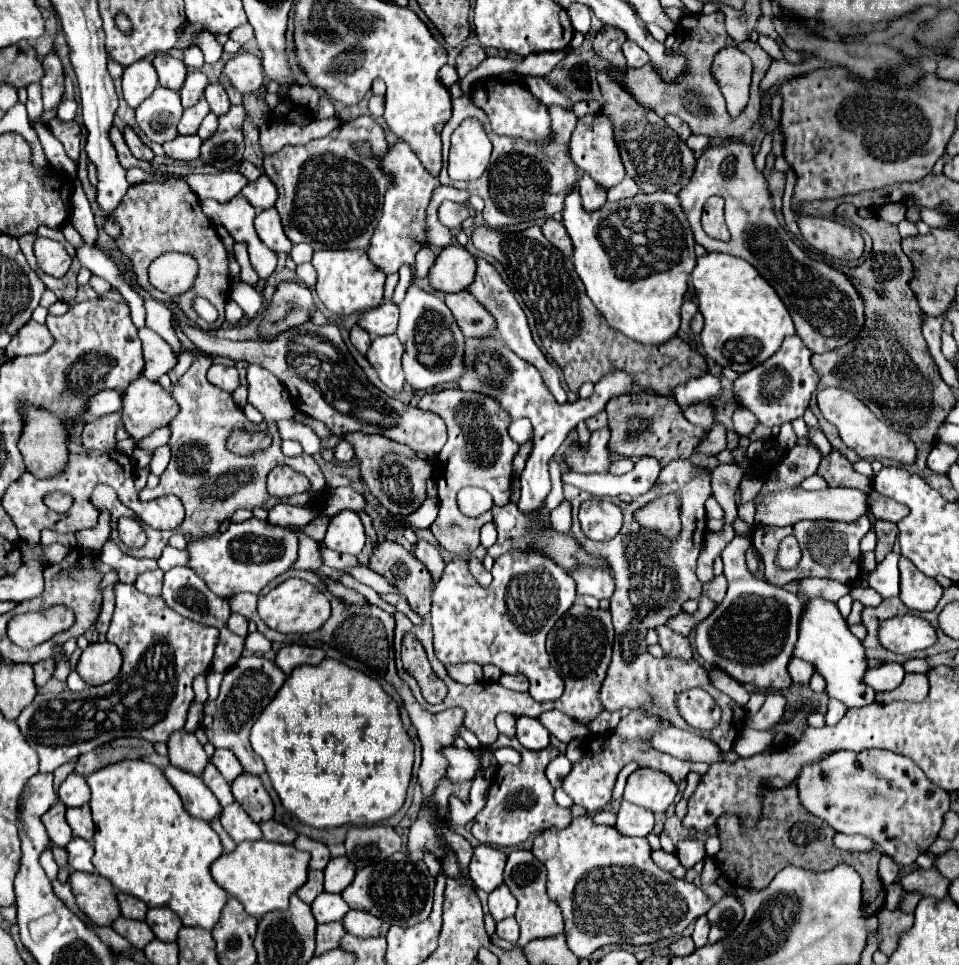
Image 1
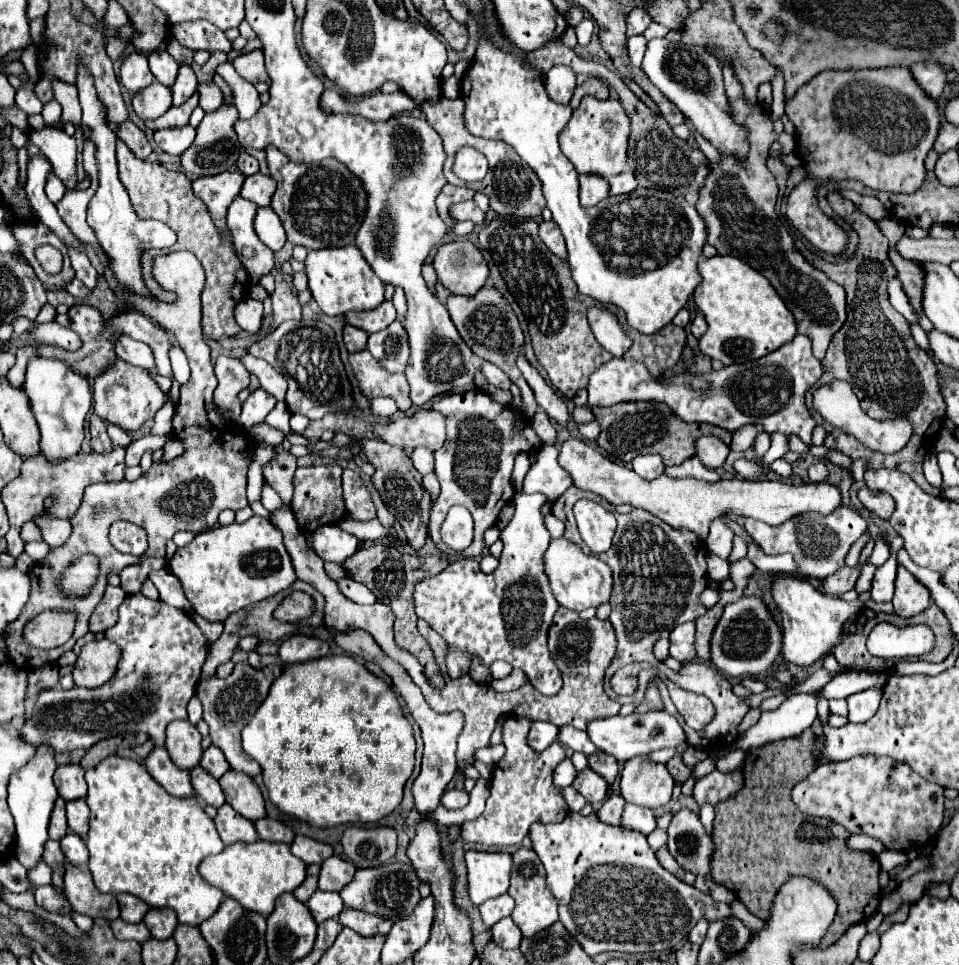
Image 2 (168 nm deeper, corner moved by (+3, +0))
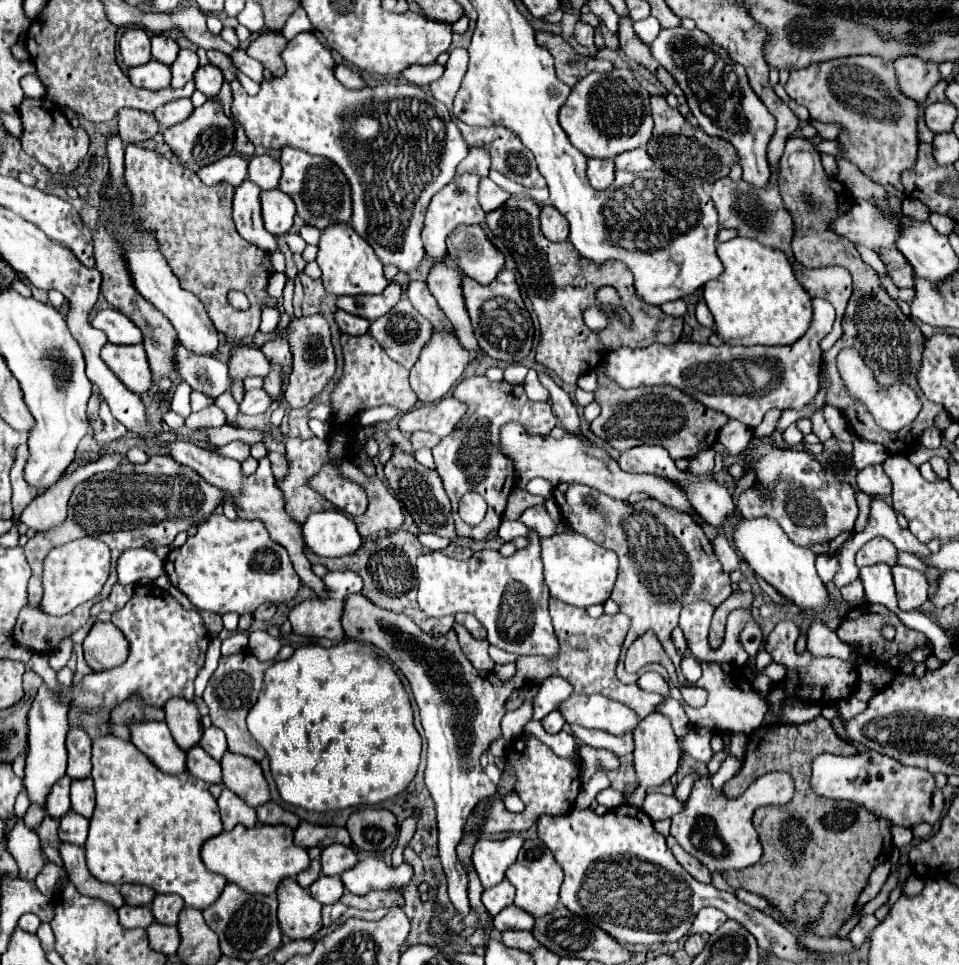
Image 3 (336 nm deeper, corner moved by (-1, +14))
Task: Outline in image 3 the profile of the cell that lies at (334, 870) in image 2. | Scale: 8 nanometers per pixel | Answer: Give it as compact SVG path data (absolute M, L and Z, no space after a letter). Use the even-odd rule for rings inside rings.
M330 844L322 850L322 874L340 876L356 864L356 854L352 848L342 844Z

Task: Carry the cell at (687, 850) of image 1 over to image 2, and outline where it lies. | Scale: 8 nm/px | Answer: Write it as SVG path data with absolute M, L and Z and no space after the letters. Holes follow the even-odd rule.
M682 808L672 818L668 828L668 850L684 870L700 876L710 872L710 854L714 844L704 832L698 814Z

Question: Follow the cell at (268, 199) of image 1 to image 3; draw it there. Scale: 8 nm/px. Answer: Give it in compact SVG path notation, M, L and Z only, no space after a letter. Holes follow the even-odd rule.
M252 156L250 166L248 166L248 178L260 186L262 190L274 190L278 188L282 176L282 166L278 160L270 156Z

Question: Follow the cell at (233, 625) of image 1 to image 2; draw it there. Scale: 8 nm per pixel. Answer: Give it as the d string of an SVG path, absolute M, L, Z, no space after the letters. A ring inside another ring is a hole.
M194 611L189 612L190 618L200 626L200 630L204 632L204 636L210 640L210 642L216 642L222 634L222 622L210 622L210 620L202 620L202 617Z

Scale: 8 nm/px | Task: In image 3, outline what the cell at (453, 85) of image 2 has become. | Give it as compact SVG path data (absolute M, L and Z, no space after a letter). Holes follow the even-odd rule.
M434 62L430 66L410 66L408 70L402 72L402 76L408 82L416 84L416 86L428 86L430 82L434 82L436 78L440 78L442 72L444 72L444 66L438 64L438 62Z

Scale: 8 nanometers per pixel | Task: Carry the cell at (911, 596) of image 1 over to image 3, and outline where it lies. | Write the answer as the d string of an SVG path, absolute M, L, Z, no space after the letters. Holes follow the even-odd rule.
M894 566L892 576L898 594L898 606L902 610L918 610L928 600L930 584L924 574L920 574L914 568Z

